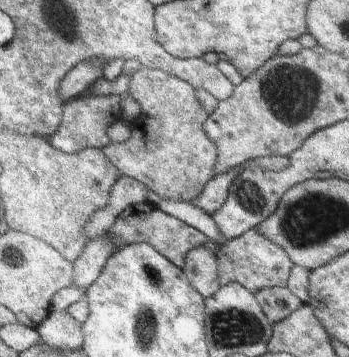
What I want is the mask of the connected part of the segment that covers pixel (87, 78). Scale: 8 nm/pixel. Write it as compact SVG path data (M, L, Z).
M101 61L83 62L77 64L60 84L60 99L67 102L69 99L85 96L96 79L103 79L103 71L107 64Z

